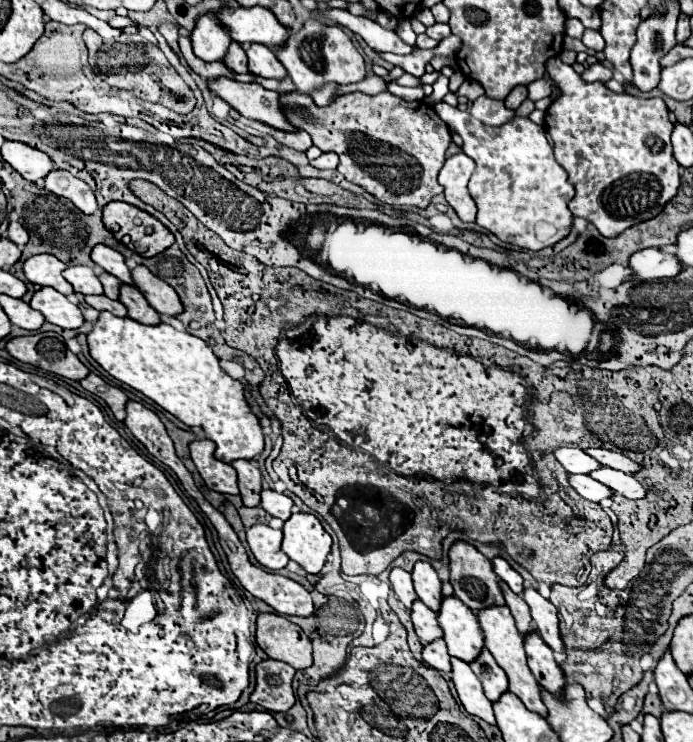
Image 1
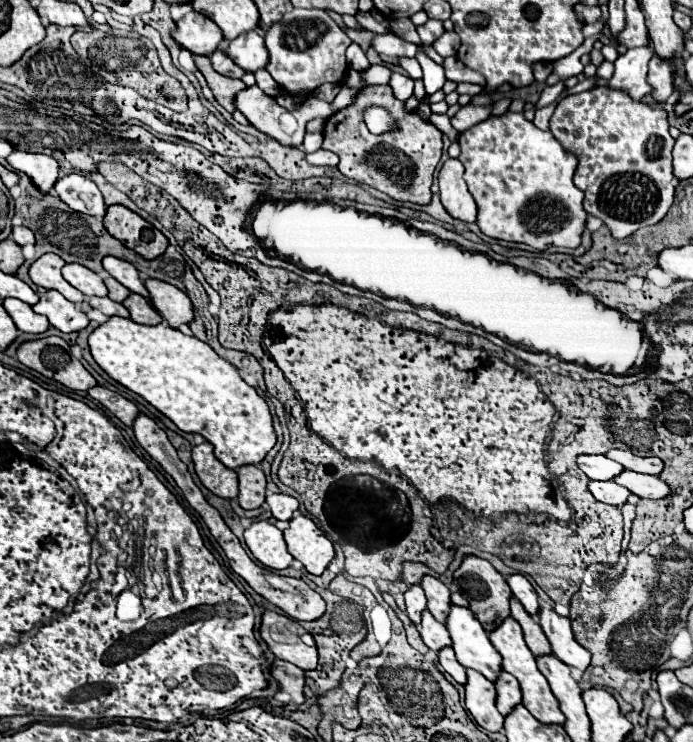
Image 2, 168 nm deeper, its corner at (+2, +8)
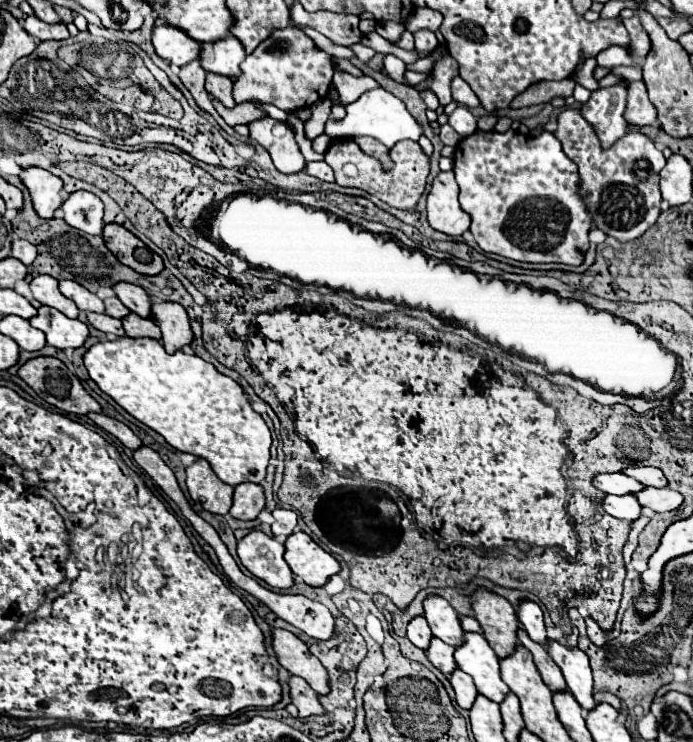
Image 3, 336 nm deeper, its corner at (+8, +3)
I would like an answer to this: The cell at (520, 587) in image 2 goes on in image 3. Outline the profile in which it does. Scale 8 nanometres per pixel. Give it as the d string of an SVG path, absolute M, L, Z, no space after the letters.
M524 600L518 608L516 608L516 614L518 614L518 620L522 622L524 630L528 632L528 636L546 646L548 644L548 636L546 636L546 626L544 626L544 618L542 618L542 610L538 604L530 602L530 600Z

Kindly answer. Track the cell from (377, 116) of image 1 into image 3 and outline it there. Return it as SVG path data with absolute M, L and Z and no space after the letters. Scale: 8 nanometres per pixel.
M336 140L326 150L326 164L334 170L336 184L360 188L394 208L412 210L418 204L418 200L424 192L424 186L426 186L426 176L430 170L428 156L422 152L420 144L416 144L412 140L404 140L404 142L396 144L394 148L390 148L390 158L394 162L394 170L384 172L380 168L380 164L376 164L376 160L372 160L370 156L364 156L364 152L360 152L360 148L356 148L356 144L352 144L352 140Z

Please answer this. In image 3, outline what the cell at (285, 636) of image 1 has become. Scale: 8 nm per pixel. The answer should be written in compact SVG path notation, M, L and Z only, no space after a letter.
M274 628L272 634L274 634L274 650L278 656L278 662L290 674L304 678L320 696L326 696L330 692L328 672L320 664L320 660L308 652L308 646L292 632L286 632L286 630Z

